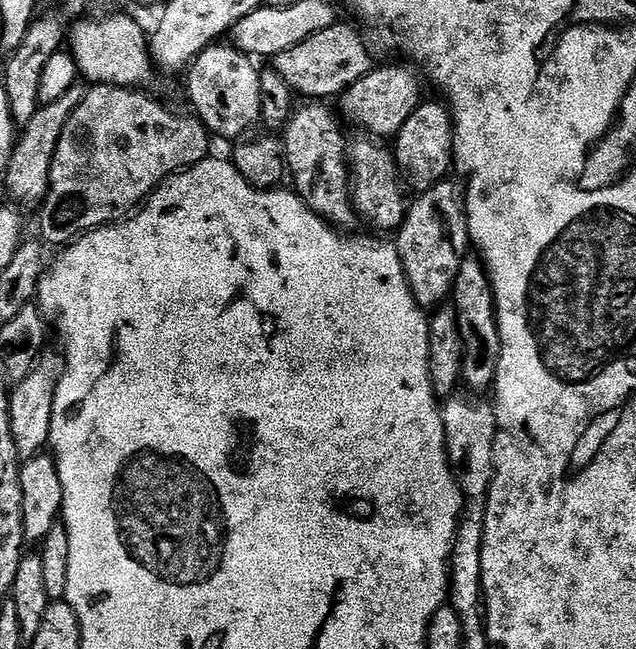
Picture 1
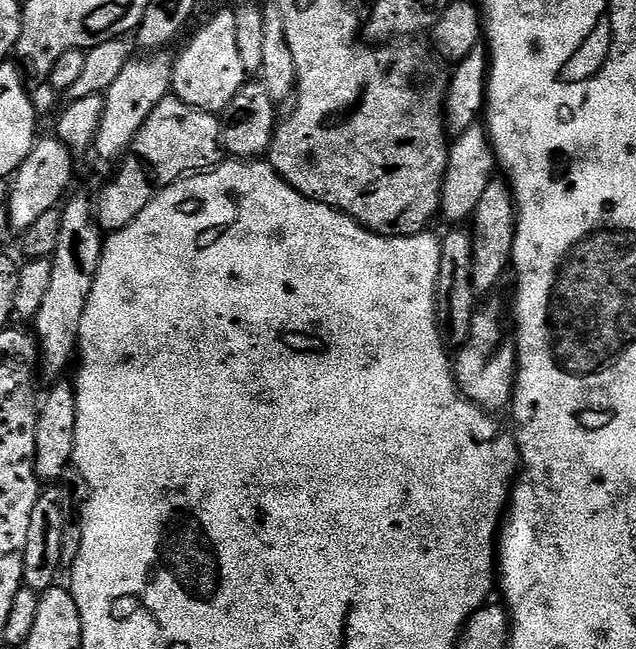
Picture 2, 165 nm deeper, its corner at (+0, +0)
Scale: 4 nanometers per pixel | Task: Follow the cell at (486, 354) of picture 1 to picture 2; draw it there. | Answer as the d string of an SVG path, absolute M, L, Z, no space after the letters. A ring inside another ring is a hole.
M494 178L490 186L486 186L486 191L479 200L476 211L470 217L470 231L474 242L474 266L472 267L472 285L476 287L477 293L492 292L496 288L496 283L504 276L504 271L509 271L512 263L512 251L514 250L514 238L516 237L516 200L512 196L512 189L509 181L504 178Z

